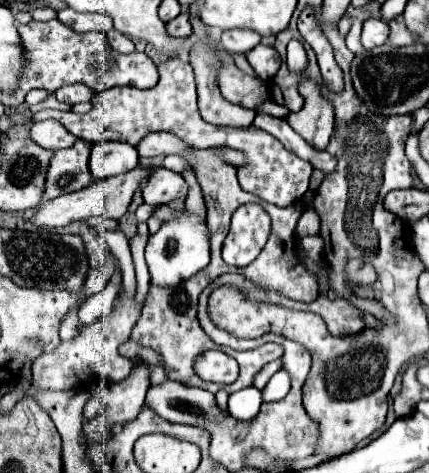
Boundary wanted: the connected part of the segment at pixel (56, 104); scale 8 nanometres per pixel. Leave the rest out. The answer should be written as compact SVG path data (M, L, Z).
M51 95L49 99L45 99L45 101L37 103L37 105L31 105L31 113L43 111L43 109L61 109L61 111L71 111L71 107L69 107L67 103L61 103L61 101L57 101L53 95Z

